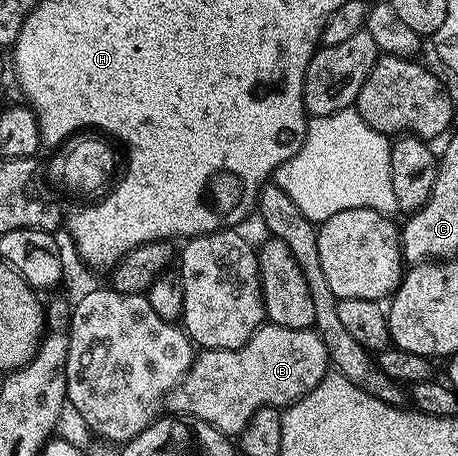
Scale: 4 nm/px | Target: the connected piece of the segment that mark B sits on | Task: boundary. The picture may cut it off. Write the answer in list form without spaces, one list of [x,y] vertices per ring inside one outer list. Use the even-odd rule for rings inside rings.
[[[272,322],[262,323],[261,327],[253,331],[246,344],[235,348],[235,358],[251,360],[245,360],[245,366],[237,368],[241,370],[239,372],[241,386],[235,386],[235,392],[231,392],[231,400],[225,402],[227,410],[205,408],[197,404],[197,409],[193,412],[196,419],[208,424],[217,420],[219,422],[217,429],[226,434],[240,434],[247,426],[247,422],[251,422],[253,415],[261,408],[280,409],[300,400],[331,368],[329,350],[322,342],[320,332],[308,328],[296,330],[284,328]]]

